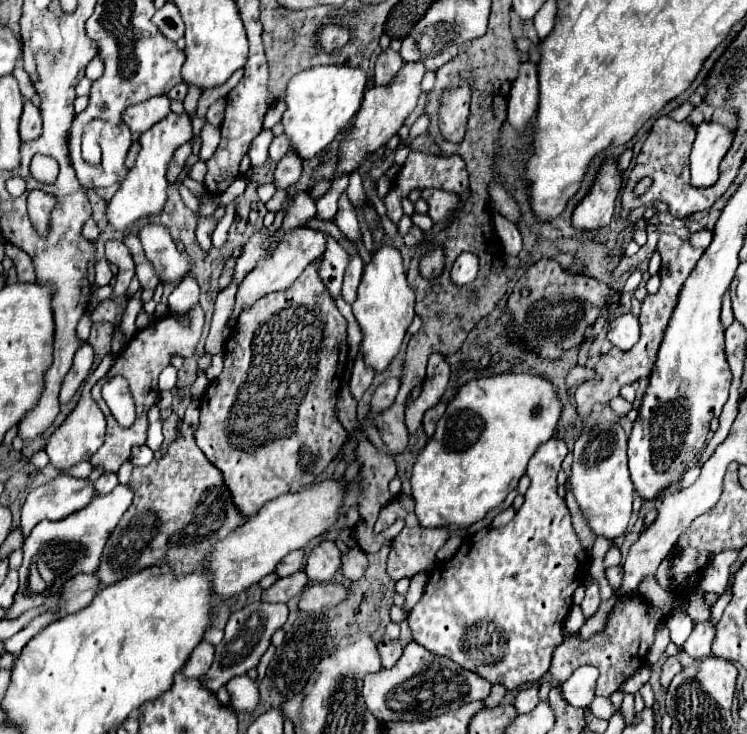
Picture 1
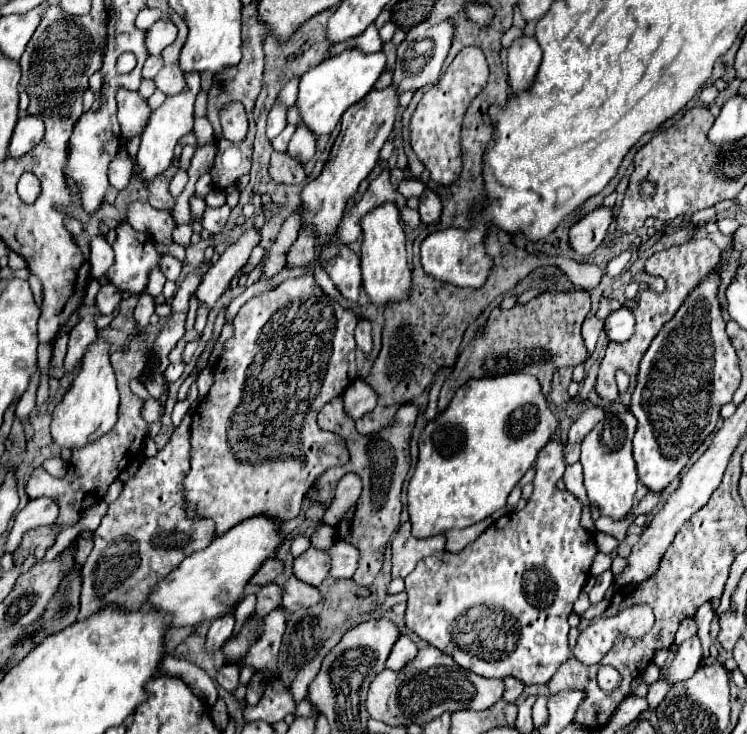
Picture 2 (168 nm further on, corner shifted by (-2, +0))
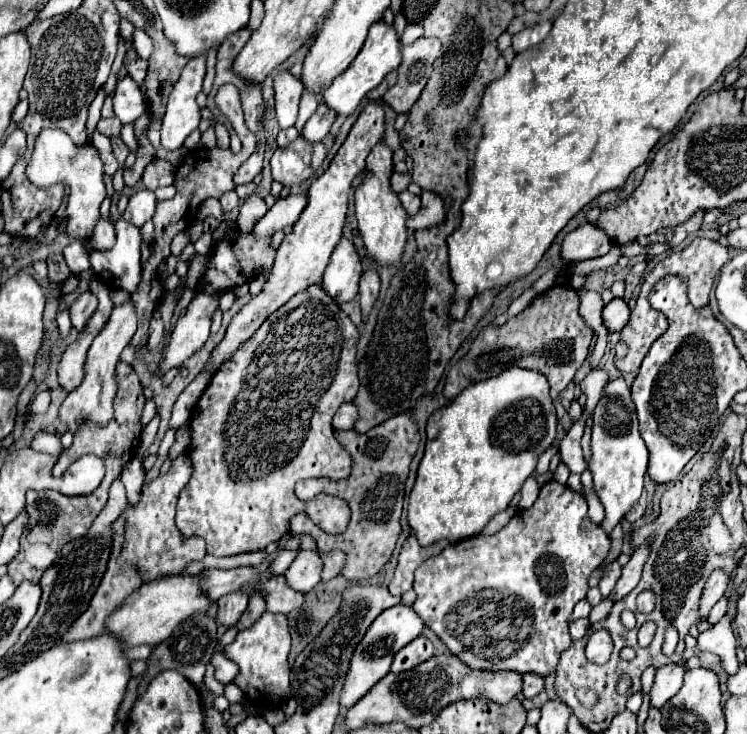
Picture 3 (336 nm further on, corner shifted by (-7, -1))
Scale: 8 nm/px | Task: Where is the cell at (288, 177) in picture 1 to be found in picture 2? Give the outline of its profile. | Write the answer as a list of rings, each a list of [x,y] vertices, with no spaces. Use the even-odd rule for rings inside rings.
[[[298,125],[296,133],[290,139],[288,153],[300,163],[306,163],[316,153],[316,135],[306,125]]]

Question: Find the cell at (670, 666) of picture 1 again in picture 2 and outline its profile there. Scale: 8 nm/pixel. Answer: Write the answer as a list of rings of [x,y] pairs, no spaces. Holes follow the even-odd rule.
[[[692,617],[684,619],[684,623],[682,623],[682,625],[680,625],[680,629],[678,629],[676,643],[682,643],[684,639],[690,639],[690,637],[694,637],[694,635],[696,635],[696,631],[698,631],[698,627],[696,627],[694,619],[692,619]]]

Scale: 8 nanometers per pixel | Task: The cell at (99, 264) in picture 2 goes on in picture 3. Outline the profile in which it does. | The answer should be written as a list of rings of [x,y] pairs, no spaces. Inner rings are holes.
[[[99,220],[93,236],[89,238],[89,246],[93,250],[109,250],[109,246],[113,246],[113,242],[115,242],[115,228],[113,228],[111,220]]]

